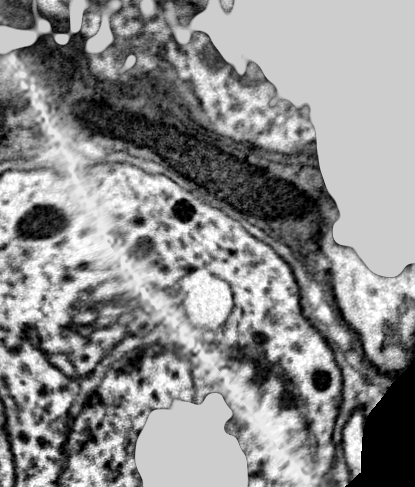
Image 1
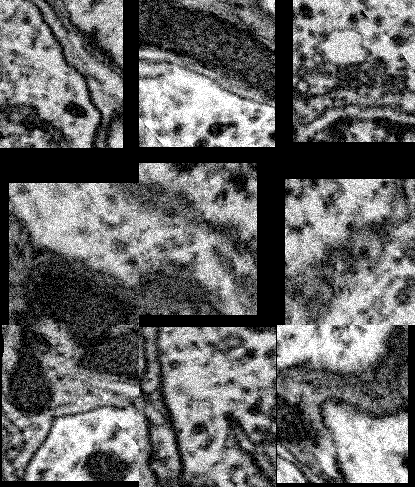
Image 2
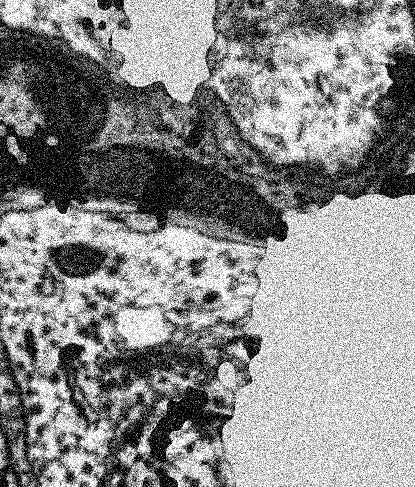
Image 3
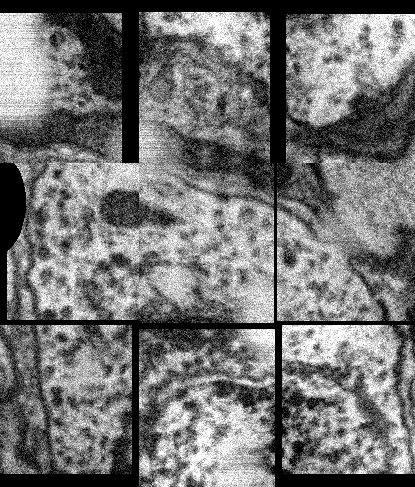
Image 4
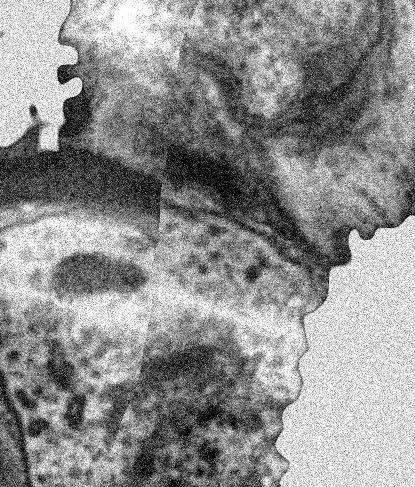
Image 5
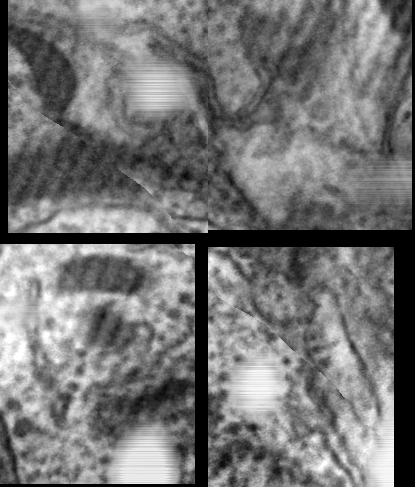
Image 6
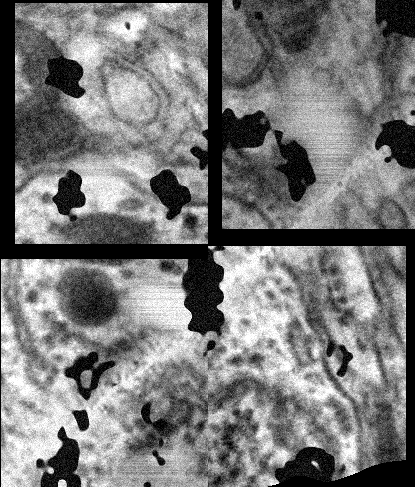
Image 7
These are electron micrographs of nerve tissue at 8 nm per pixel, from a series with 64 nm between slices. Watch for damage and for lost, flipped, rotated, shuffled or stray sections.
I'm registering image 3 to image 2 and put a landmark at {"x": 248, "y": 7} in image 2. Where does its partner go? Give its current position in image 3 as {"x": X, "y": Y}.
{"x": 224, "y": 148}

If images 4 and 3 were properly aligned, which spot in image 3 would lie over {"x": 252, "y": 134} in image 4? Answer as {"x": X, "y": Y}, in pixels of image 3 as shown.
{"x": 238, "y": 161}

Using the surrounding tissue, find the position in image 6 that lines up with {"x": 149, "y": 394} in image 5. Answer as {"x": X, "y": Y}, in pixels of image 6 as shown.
{"x": 125, "y": 428}

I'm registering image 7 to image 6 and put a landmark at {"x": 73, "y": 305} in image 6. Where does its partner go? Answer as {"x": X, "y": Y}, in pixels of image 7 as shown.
{"x": 54, "y": 277}

